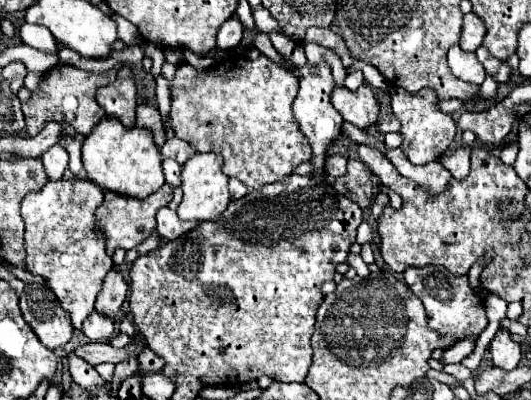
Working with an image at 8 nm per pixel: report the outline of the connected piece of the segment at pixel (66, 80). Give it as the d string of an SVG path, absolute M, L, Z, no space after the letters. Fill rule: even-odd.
M57 63L53 69L49 69L39 87L31 93L31 99L27 103L23 103L23 113L25 113L25 123L27 123L27 135L35 137L49 119L55 119L59 123L69 123L77 133L81 135L89 135L93 131L93 127L105 117L103 107L99 107L99 103L95 101L95 93L99 87L105 87L109 83L115 81L117 71L123 66L119 64L113 69L109 69L107 73L89 73L83 69L77 69L73 65L65 65L65 63Z

